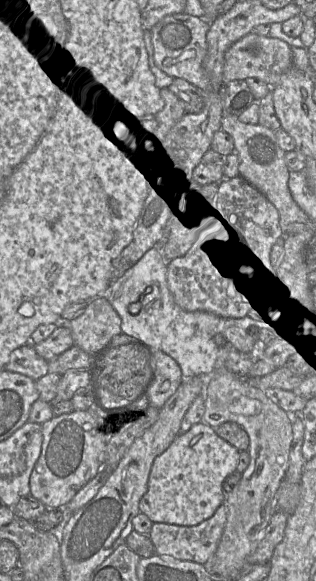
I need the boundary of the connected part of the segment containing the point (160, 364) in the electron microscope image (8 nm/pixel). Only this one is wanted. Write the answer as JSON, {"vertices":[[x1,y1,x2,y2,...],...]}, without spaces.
{"vertices":[[151,350,153,358,153,379,146,395,149,405,161,409,182,383,182,372,178,363,160,350]]}

